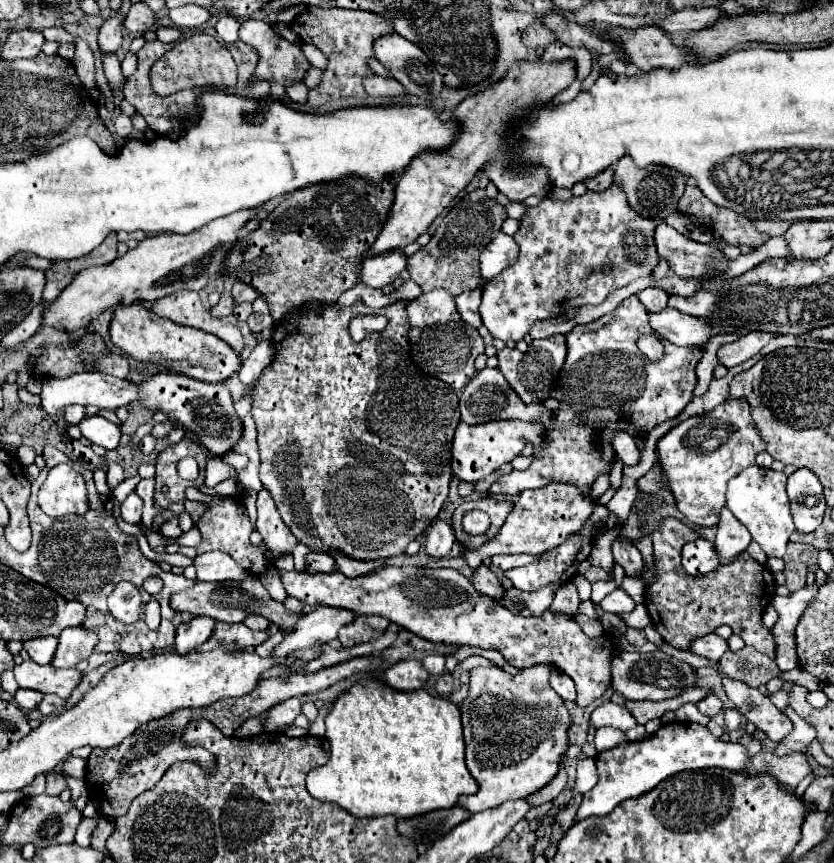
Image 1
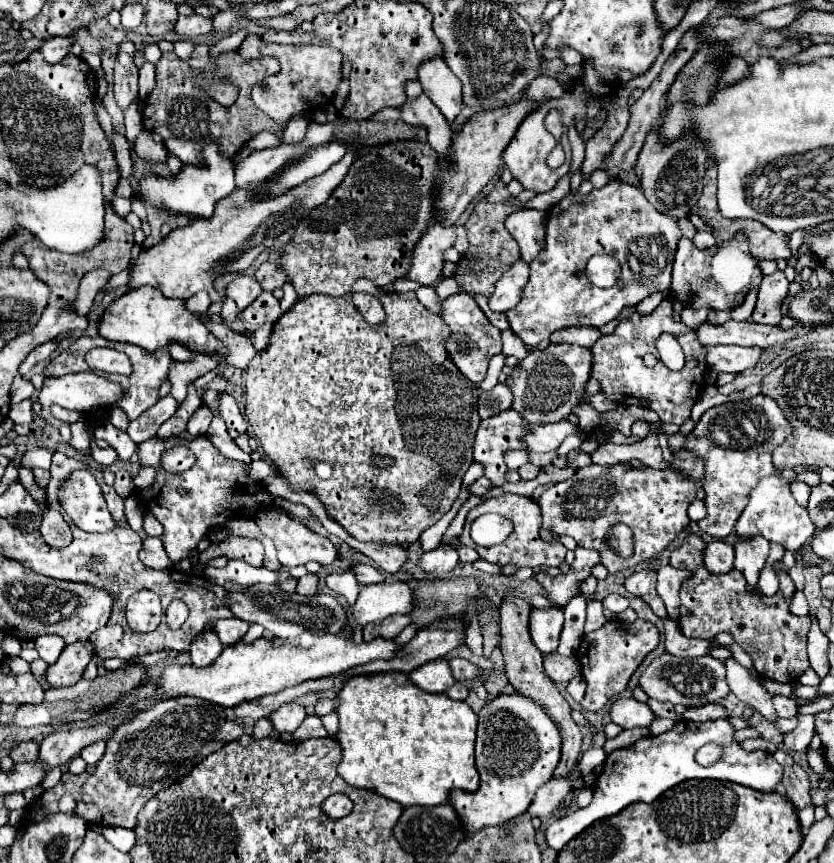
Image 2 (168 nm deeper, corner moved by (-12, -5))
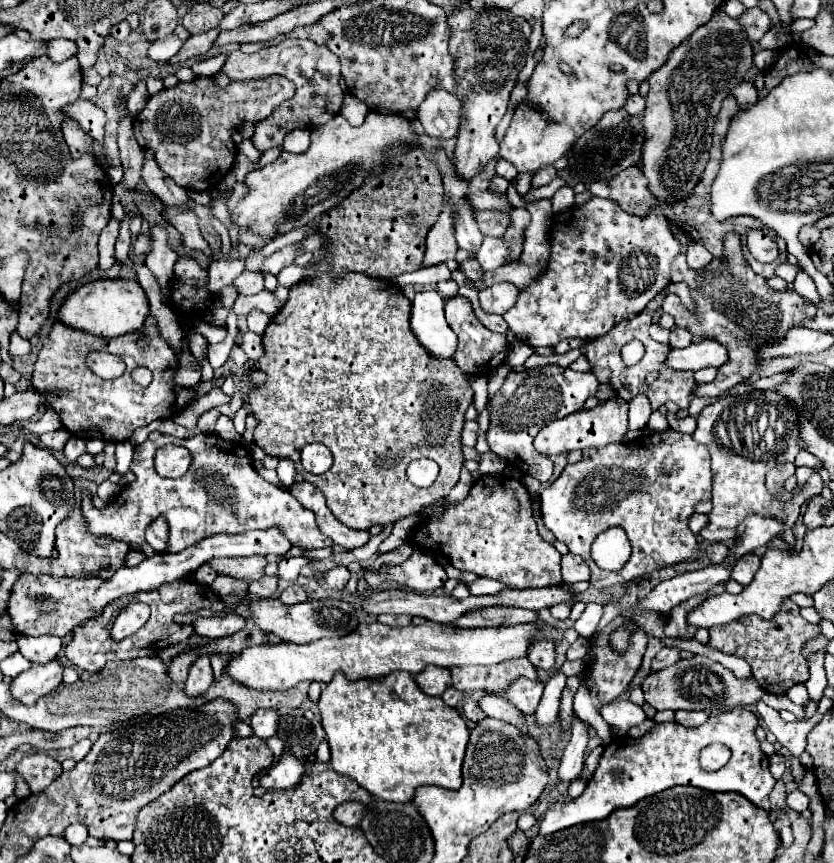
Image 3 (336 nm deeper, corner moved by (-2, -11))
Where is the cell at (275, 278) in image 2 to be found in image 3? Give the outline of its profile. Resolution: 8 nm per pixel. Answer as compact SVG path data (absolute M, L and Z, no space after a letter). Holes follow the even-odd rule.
M290 244L278 252L274 252L272 256L264 258L264 264L262 264L262 272L272 272L272 274L278 274L284 266L290 266L294 264L294 258L296 256L302 256L304 250L298 248L298 244Z

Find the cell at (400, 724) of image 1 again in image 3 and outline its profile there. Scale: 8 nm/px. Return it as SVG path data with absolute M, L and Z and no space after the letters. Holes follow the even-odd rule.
M342 672L334 676L330 684L320 694L318 708L322 726L326 730L326 738L332 752L332 768L338 774L354 778L362 788L366 788L372 796L390 802L408 802L414 796L414 790L424 784L458 790L462 786L462 760L464 750L470 738L470 730L466 720L460 716L456 708L450 708L442 702L442 698L432 698L424 694L418 684L412 680L414 676L408 672L390 672L388 676L380 676L378 680L346 680Z

